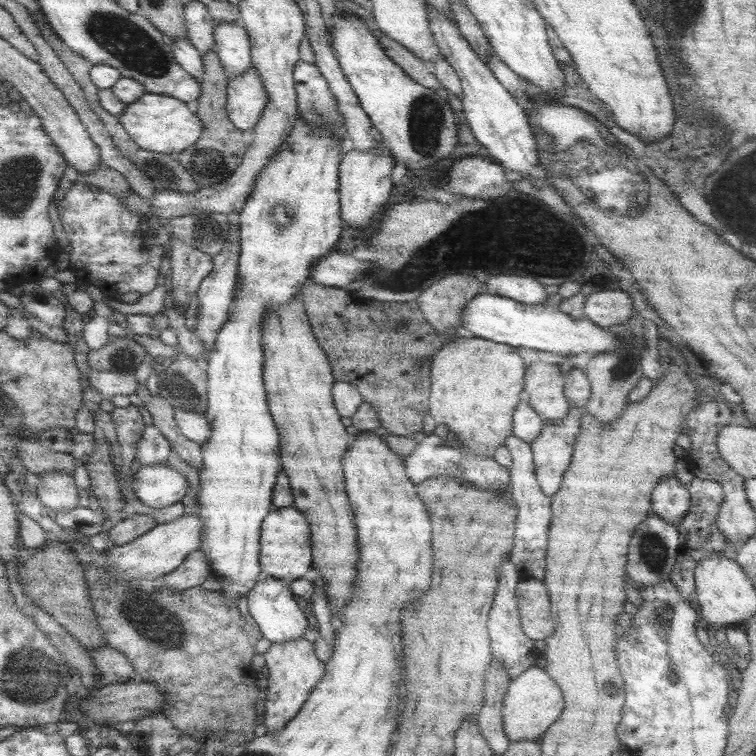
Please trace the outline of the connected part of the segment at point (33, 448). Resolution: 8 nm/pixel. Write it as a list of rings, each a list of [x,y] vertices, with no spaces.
[[[17,440],[15,442],[17,448],[17,456],[21,460],[21,464],[29,470],[29,474],[35,476],[43,476],[49,472],[57,472],[57,474],[67,474],[73,476],[73,468],[75,468],[75,458],[71,458],[69,454],[59,454],[53,452],[41,444],[37,444],[35,440]]]

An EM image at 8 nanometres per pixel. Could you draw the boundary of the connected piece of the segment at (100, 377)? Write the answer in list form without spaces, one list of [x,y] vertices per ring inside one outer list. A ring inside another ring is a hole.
[[[89,372],[89,384],[101,394],[103,400],[113,396],[133,396],[137,390],[137,380],[133,374],[115,374],[115,372]]]

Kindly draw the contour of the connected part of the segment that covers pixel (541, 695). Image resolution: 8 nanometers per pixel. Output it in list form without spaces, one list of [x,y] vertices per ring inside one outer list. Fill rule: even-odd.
[[[531,666],[509,682],[507,692],[503,696],[503,710],[501,710],[501,724],[505,736],[509,738],[509,744],[521,740],[535,740],[561,714],[563,694],[549,678],[551,676],[547,676],[541,668]]]

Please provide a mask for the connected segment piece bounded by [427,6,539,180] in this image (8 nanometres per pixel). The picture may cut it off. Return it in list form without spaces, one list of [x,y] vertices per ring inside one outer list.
[[[427,6],[427,18],[429,18],[429,28],[435,38],[435,44],[439,46],[441,58],[445,58],[453,72],[461,80],[461,90],[463,90],[463,114],[465,122],[471,128],[473,138],[487,150],[489,158],[499,164],[503,170],[511,170],[517,174],[523,174],[525,180],[535,178],[537,170],[537,144],[533,138],[533,132],[529,128],[529,116],[525,116],[519,108],[519,104],[513,100],[513,96],[503,88],[503,84],[491,74],[487,64],[483,64],[475,52],[469,48],[465,38],[459,34],[457,26],[451,20],[445,20],[439,12]]]

